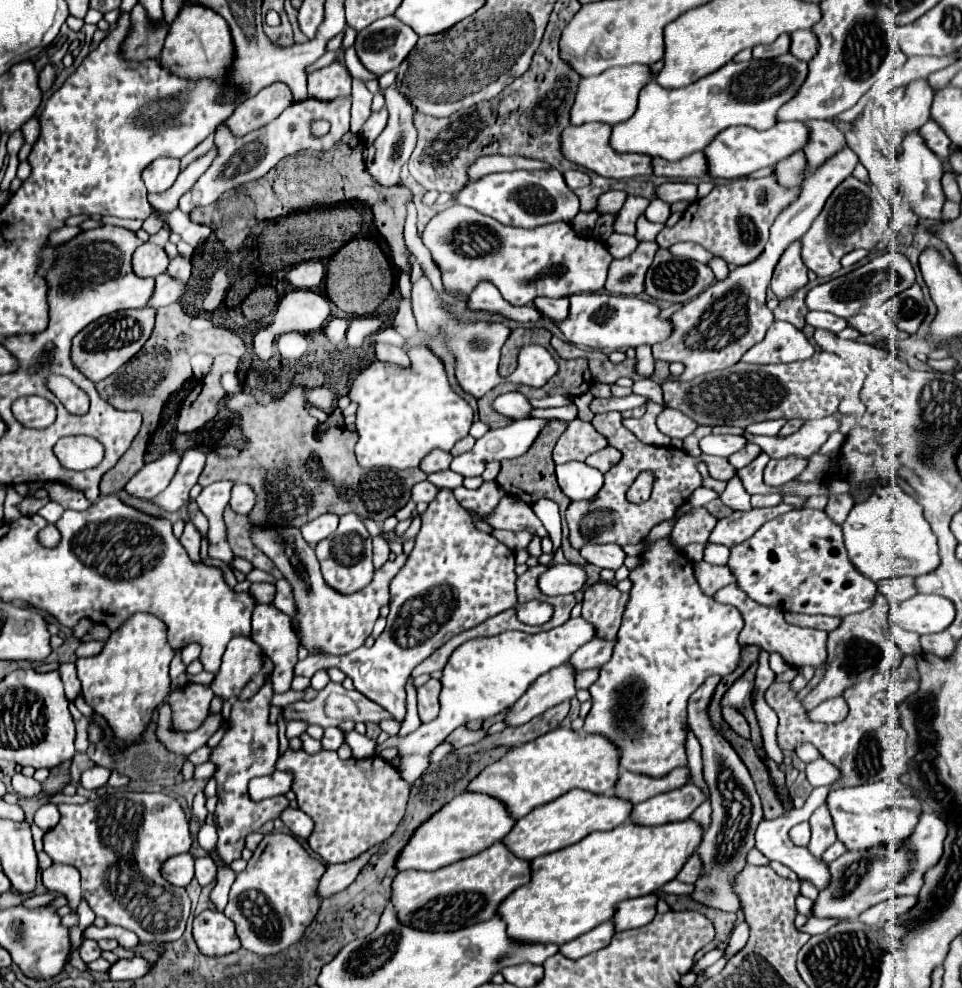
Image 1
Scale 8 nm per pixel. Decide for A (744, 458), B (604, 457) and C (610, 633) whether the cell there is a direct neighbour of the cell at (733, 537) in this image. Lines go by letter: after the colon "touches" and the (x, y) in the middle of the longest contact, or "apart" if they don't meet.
A: apart
B: apart
C: apart

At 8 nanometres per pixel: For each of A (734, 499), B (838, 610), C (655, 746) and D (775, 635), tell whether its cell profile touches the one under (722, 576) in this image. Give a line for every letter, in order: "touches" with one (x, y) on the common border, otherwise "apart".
A: apart
B: touches (732, 572)
C: touches (698, 583)
D: touches (723, 587)

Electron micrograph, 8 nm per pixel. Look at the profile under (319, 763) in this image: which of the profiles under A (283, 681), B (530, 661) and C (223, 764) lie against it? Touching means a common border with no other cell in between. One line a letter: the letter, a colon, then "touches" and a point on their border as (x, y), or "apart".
A: apart
B: touches (403, 777)
C: touches (276, 761)

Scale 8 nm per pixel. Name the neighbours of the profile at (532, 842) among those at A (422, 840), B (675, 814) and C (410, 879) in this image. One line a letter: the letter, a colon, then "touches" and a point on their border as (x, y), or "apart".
A: touches (508, 831)
B: touches (630, 813)
C: touches (513, 853)

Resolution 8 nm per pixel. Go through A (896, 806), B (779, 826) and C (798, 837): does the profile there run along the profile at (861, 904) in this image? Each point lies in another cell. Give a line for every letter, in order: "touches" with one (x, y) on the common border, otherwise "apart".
A: touches (917, 821)
B: touches (829, 877)
C: apart

